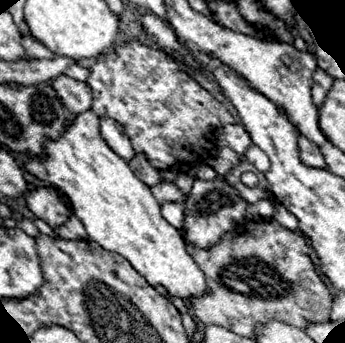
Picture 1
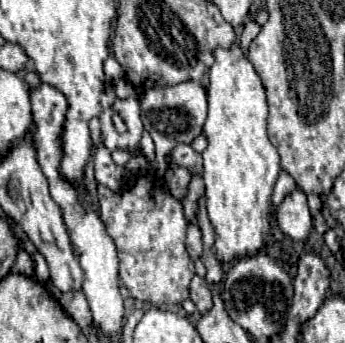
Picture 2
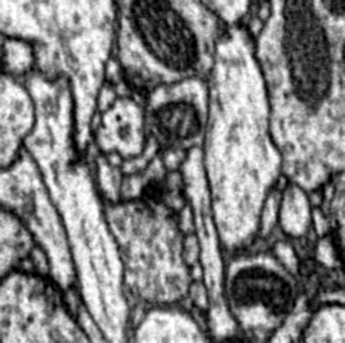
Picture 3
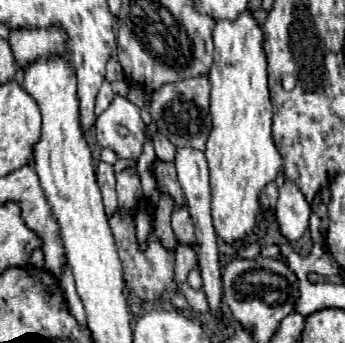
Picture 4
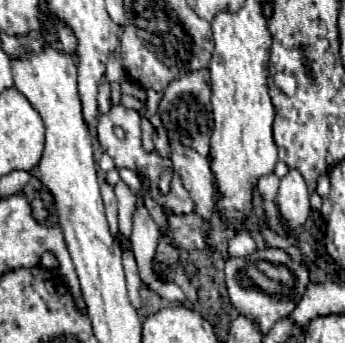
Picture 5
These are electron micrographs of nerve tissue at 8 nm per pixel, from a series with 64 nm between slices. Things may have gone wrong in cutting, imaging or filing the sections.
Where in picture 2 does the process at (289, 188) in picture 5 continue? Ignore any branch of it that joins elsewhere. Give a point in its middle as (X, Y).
(293, 218)

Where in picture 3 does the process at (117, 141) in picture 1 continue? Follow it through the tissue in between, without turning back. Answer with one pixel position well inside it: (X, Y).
(190, 254)

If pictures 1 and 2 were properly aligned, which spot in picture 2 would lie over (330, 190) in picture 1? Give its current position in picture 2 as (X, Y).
(56, 66)

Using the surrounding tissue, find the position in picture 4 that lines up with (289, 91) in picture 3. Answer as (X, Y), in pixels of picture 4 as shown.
(290, 90)

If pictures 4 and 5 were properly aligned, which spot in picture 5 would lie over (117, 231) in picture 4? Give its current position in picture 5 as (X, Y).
(119, 235)

